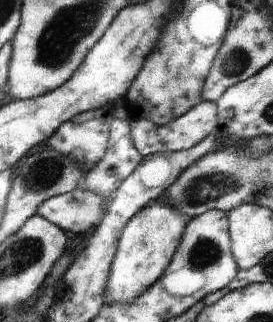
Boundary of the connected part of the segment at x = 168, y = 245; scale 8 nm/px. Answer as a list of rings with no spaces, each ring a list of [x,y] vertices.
[[[164,197],[150,203],[141,211],[138,211],[134,217],[129,220],[129,223],[124,227],[120,235],[117,251],[113,258],[109,275],[105,284],[105,305],[128,304],[135,298],[138,298],[141,293],[145,292],[153,283],[161,279],[169,266],[172,259],[176,255],[182,243],[184,231],[186,230],[186,221],[183,216],[179,215],[172,207],[165,203]]]

